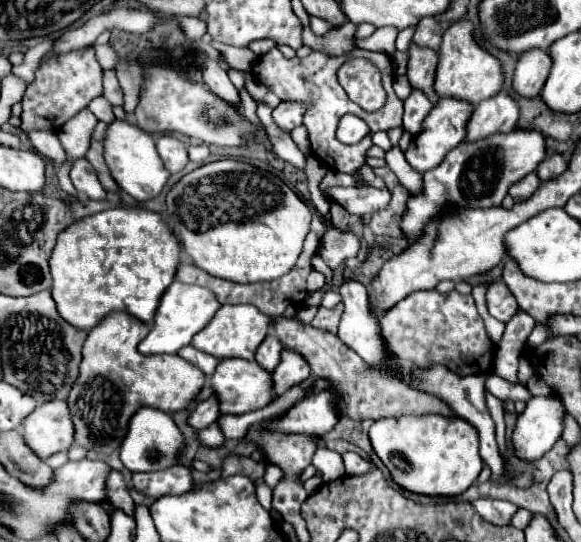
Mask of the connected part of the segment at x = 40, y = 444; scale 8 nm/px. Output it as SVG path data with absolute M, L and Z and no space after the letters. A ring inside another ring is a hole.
M47 401L23 419L23 439L41 459L67 451L73 443L73 423L65 401Z

